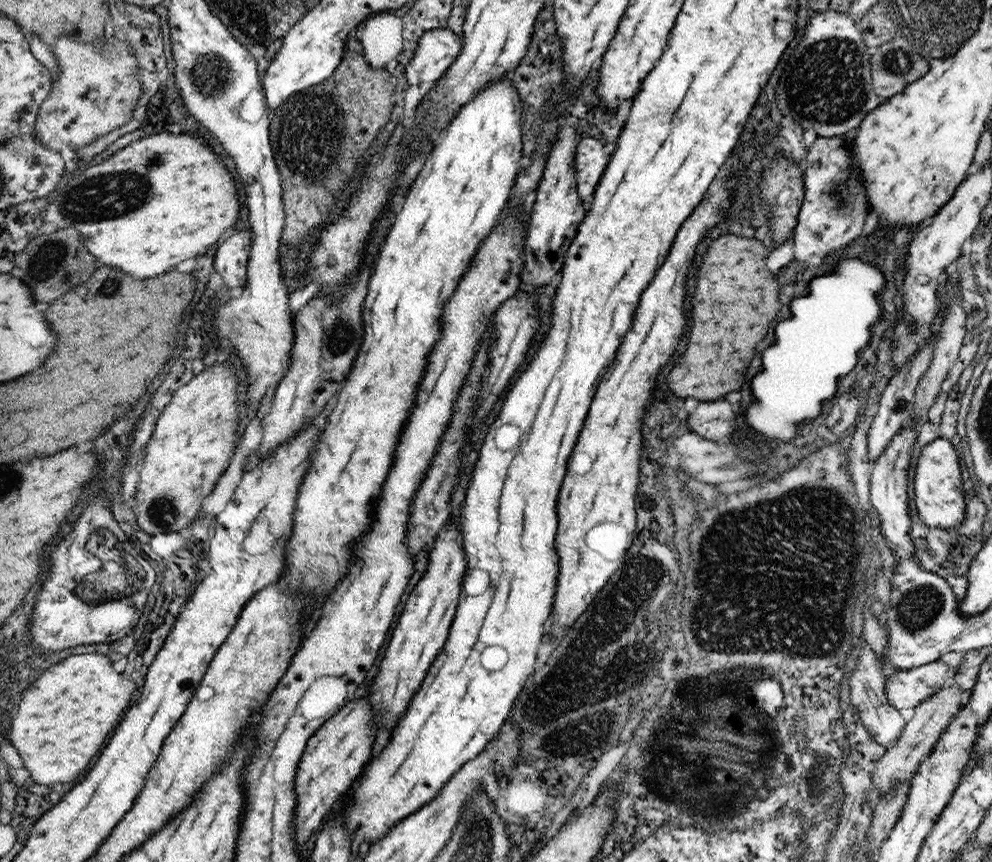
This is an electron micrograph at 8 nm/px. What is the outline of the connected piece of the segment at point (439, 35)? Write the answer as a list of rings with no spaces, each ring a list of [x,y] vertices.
[[[448,26],[424,32],[415,55],[405,68],[405,77],[409,84],[420,86],[424,82],[438,82],[457,60],[462,43],[458,33]]]

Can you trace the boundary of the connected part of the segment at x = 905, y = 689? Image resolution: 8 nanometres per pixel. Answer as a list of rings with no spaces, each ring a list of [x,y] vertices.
[[[940,659],[928,664],[894,672],[886,678],[884,694],[890,705],[898,711],[916,708],[928,700],[938,689],[943,689],[958,673],[959,665],[951,666]]]

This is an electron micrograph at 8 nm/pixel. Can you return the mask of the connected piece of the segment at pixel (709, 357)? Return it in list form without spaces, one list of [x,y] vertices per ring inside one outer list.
[[[724,236],[712,242],[702,258],[696,274],[696,292],[690,296],[690,334],[688,344],[682,356],[674,360],[674,366],[668,374],[670,390],[684,398],[698,400],[718,400],[728,392],[738,390],[744,384],[744,374],[754,358],[754,348],[764,340],[770,322],[778,314],[778,278],[768,270],[768,250],[756,238],[736,238],[734,236],[734,258],[724,258]]]

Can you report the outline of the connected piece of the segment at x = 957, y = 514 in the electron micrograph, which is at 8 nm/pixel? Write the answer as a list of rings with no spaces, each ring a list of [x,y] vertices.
[[[934,439],[924,444],[918,457],[914,476],[914,504],[920,520],[932,528],[947,530],[965,519],[966,501],[962,490],[962,476],[958,456],[949,440]]]

